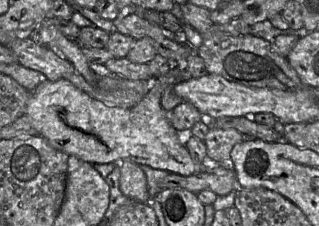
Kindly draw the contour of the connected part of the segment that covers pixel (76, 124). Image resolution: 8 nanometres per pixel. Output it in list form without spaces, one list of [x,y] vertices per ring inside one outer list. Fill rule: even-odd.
[[[169,61],[170,71],[160,77],[152,78],[150,80],[149,89],[145,96],[141,99],[139,103],[137,103],[133,107],[123,108],[123,107],[111,107],[105,105],[103,102],[96,100],[83,91],[79,90],[75,87],[71,82],[68,80],[60,79],[57,81],[44,81],[43,83],[39,84],[29,95],[29,99],[26,105],[25,114],[31,119],[34,128],[37,131],[37,134],[46,139],[54,148],[67,153],[68,155],[75,155],[80,159],[89,162],[91,164],[106,164],[106,163],[119,163],[124,160],[128,160],[140,165],[147,165],[154,169],[166,170],[168,172],[177,173],[181,175],[191,175],[195,173],[199,173],[201,171],[211,170],[213,167],[217,167],[219,165],[227,165],[227,164],[219,164],[212,161],[208,156],[206,156],[205,160],[202,163],[197,163],[194,161],[186,149],[183,141],[183,136],[180,134],[171,124],[169,121],[168,113],[162,108],[161,106],[161,96],[163,91],[168,86],[173,86],[175,83],[181,81],[180,79],[180,63]]]

